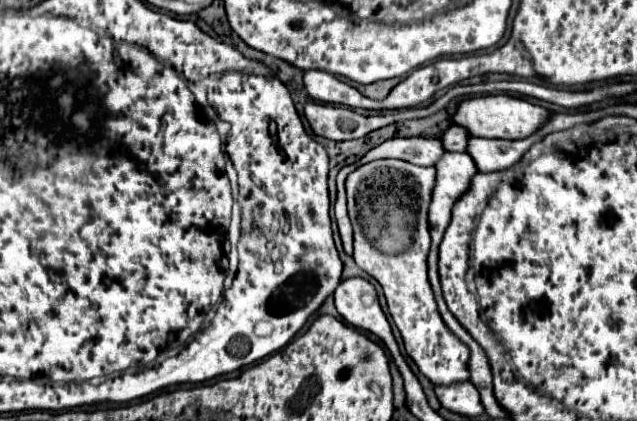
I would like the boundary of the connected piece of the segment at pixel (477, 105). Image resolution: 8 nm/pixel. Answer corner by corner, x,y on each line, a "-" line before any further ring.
497,94
497,96
477,96
477,98
467,98
463,100
455,114
453,114
453,124
463,126
469,130
469,136
483,136
483,138
509,138
509,140
517,140
517,138
527,138
531,136
535,130
539,130
549,118
549,112
541,106
529,104
523,98
513,98
513,96
505,96
505,94

